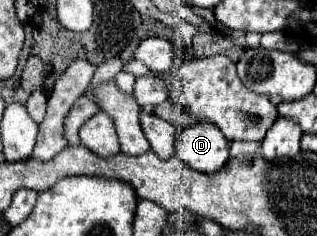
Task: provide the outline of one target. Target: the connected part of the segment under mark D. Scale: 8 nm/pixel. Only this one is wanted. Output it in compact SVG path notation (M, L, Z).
M197 122L179 132L179 158L199 172L217 172L229 160L229 140L211 122Z

